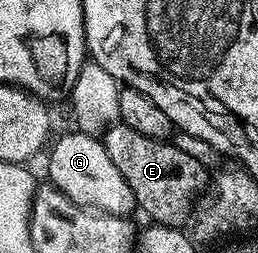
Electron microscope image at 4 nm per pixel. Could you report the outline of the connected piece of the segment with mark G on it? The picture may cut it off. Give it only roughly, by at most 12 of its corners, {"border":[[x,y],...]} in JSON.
{"border":[[73,129],[48,182],[78,207],[132,216],[131,185],[104,142]]}

